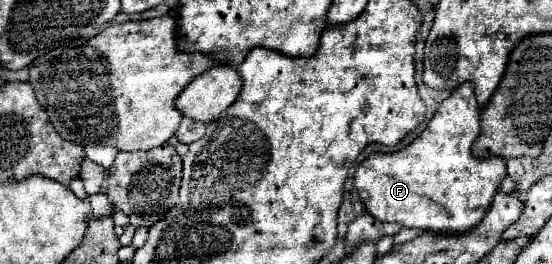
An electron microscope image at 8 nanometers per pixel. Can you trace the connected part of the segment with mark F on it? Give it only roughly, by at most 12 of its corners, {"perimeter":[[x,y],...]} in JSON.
{"perimeter":[[470,82],[398,152],[368,154],[354,186],[382,222],[458,234],[506,176],[470,146]]}

